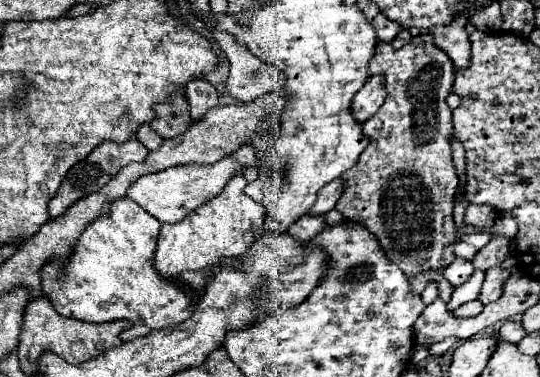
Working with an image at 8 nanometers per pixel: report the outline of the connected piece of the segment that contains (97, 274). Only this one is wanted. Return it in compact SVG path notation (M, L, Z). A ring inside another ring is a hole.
M130 197L116 199L114 205L110 207L108 215L96 217L96 221L92 221L84 229L84 233L78 237L68 261L64 261L64 263L48 261L48 265L44 265L40 275L42 275L42 289L44 289L46 297L50 299L54 309L64 317L92 321L92 323L128 319L136 327L134 339L144 337L154 329L164 329L168 325L186 321L194 311L194 297L180 285L168 285L152 269L152 255L156 249L158 233L160 233L160 221L156 217L146 213Z

